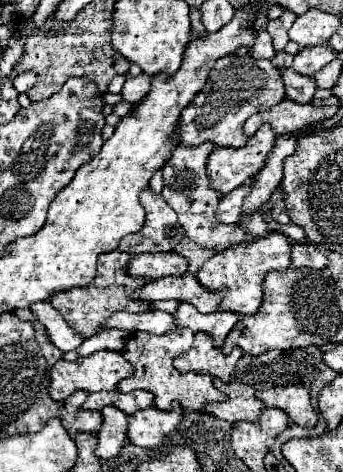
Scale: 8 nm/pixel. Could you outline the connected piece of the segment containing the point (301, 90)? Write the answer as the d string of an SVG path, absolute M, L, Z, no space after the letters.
M280 68L286 98L298 104L310 104L316 92L316 82L312 76L302 76L294 68Z

